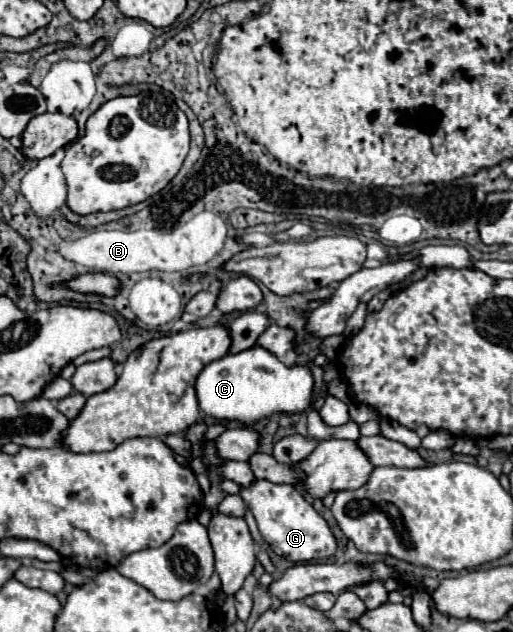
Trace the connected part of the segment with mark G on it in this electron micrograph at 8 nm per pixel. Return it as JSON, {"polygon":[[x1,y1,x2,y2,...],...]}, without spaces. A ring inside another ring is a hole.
{"polygon":[[254,481,248,489,242,487,240,497,250,507,252,515,256,517,258,529,270,549,284,557,290,563,304,563,304,561,326,561,330,559,336,549,336,537,332,535,324,517,296,491,292,485,274,485,270,481]]}

